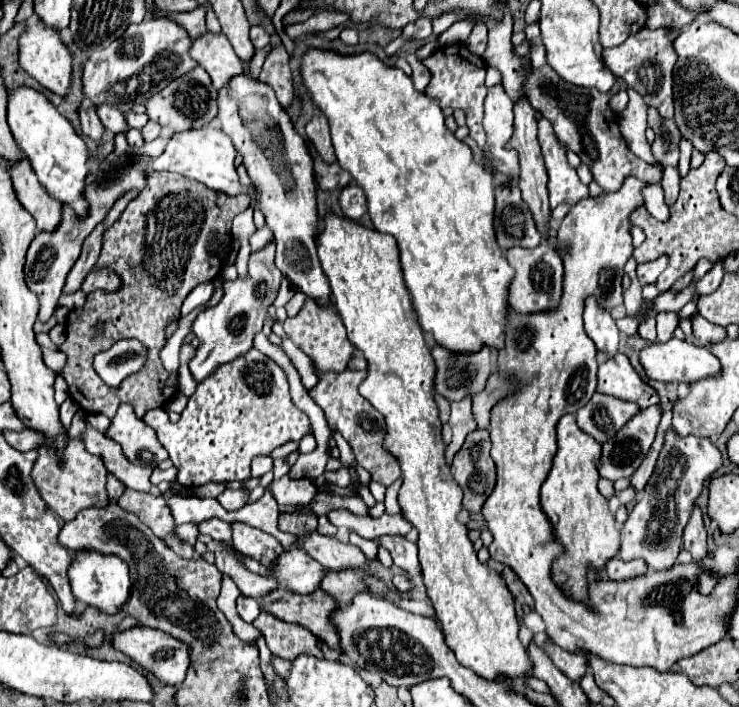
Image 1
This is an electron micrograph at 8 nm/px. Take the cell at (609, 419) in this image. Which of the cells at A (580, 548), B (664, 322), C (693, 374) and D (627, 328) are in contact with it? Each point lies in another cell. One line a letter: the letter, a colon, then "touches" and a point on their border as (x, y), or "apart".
A: touches (585, 431)
B: apart
C: apart
D: apart

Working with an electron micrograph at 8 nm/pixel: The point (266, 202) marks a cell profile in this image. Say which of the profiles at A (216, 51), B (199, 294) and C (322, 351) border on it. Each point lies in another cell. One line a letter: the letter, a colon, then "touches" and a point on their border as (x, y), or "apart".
A: touches (229, 79)
B: apart
C: touches (317, 301)

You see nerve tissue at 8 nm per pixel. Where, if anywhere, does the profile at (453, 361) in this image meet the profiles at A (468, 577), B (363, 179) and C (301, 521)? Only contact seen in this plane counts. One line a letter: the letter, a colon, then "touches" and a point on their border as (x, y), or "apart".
A: touches (434, 372)
B: touches (464, 353)
C: apart

